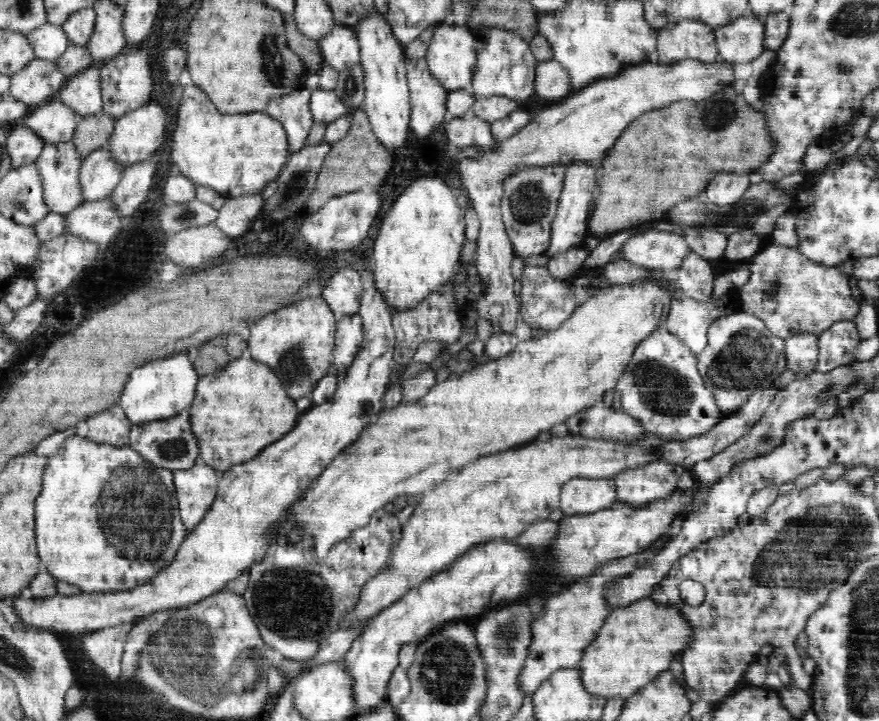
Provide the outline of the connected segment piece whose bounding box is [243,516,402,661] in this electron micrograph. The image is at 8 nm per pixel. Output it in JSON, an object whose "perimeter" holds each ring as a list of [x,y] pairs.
{"perimeter":[[[378,516],[376,520],[371,518],[366,526],[334,543],[324,556],[318,555],[316,551],[314,535],[305,536],[296,544],[278,543],[268,552],[268,558],[264,558],[262,564],[254,565],[248,570],[249,583],[243,597],[267,646],[280,652],[284,659],[292,661],[310,661],[319,653],[320,642],[340,630],[340,620],[359,604],[364,586],[390,568],[392,550],[402,540],[398,517],[394,518],[394,524],[390,524],[390,520],[390,516],[386,518],[386,522],[382,516]]]}

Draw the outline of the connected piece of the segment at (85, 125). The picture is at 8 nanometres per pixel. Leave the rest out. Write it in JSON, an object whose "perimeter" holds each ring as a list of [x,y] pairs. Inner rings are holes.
{"perimeter":[[[104,112],[81,117],[76,120],[76,130],[72,142],[82,158],[86,158],[96,149],[105,147],[116,120]]]}

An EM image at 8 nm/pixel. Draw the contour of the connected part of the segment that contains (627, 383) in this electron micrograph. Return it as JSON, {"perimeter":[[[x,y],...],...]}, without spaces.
{"perimeter":[[[666,328],[656,329],[646,340],[639,342],[631,360],[619,377],[615,390],[621,397],[621,409],[633,416],[638,424],[644,427],[644,431],[652,431],[670,440],[683,441],[706,434],[725,418],[715,401],[715,396],[707,389],[698,370],[696,355]]]}

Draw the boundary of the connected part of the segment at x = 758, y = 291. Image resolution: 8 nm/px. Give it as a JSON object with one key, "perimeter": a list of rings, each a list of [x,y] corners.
{"perimeter":[[[773,244],[748,261],[749,279],[735,290],[741,312],[754,315],[778,338],[798,333],[819,334],[836,322],[855,322],[861,304],[852,297],[849,275],[838,267],[810,261],[798,249]]]}

